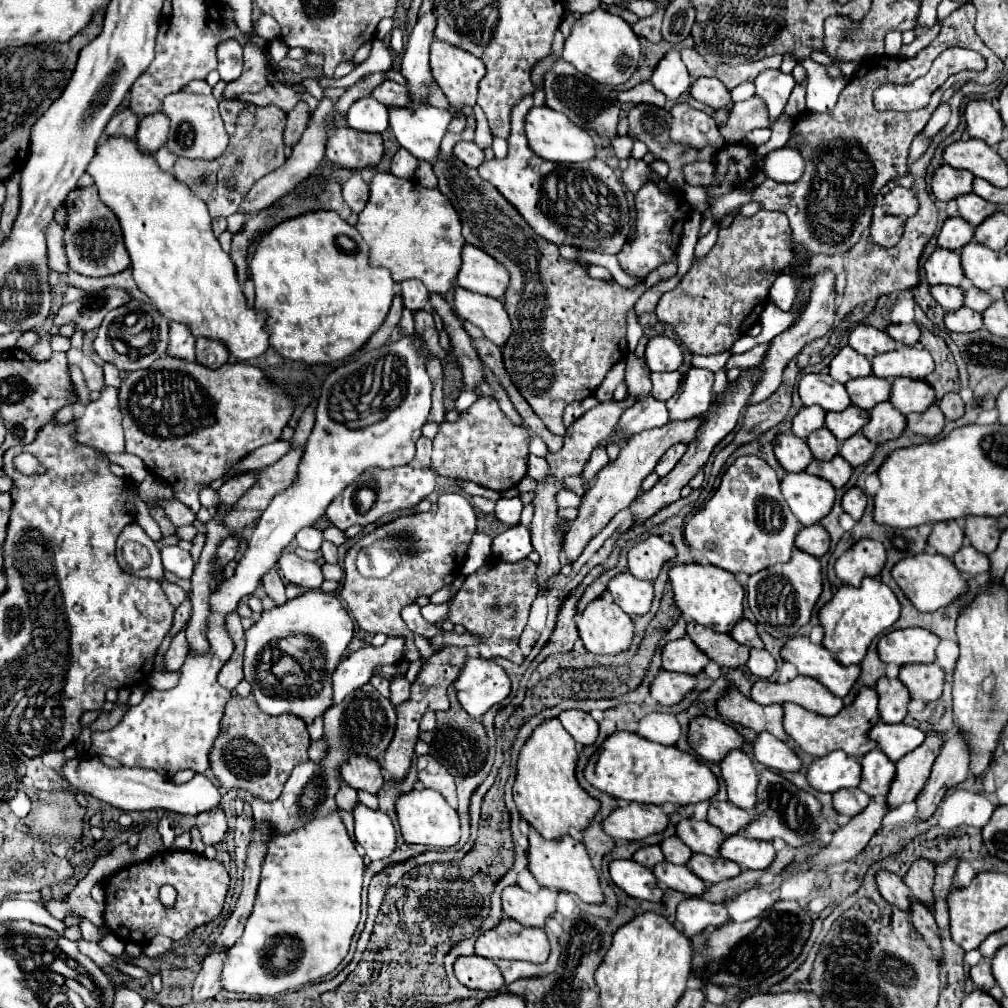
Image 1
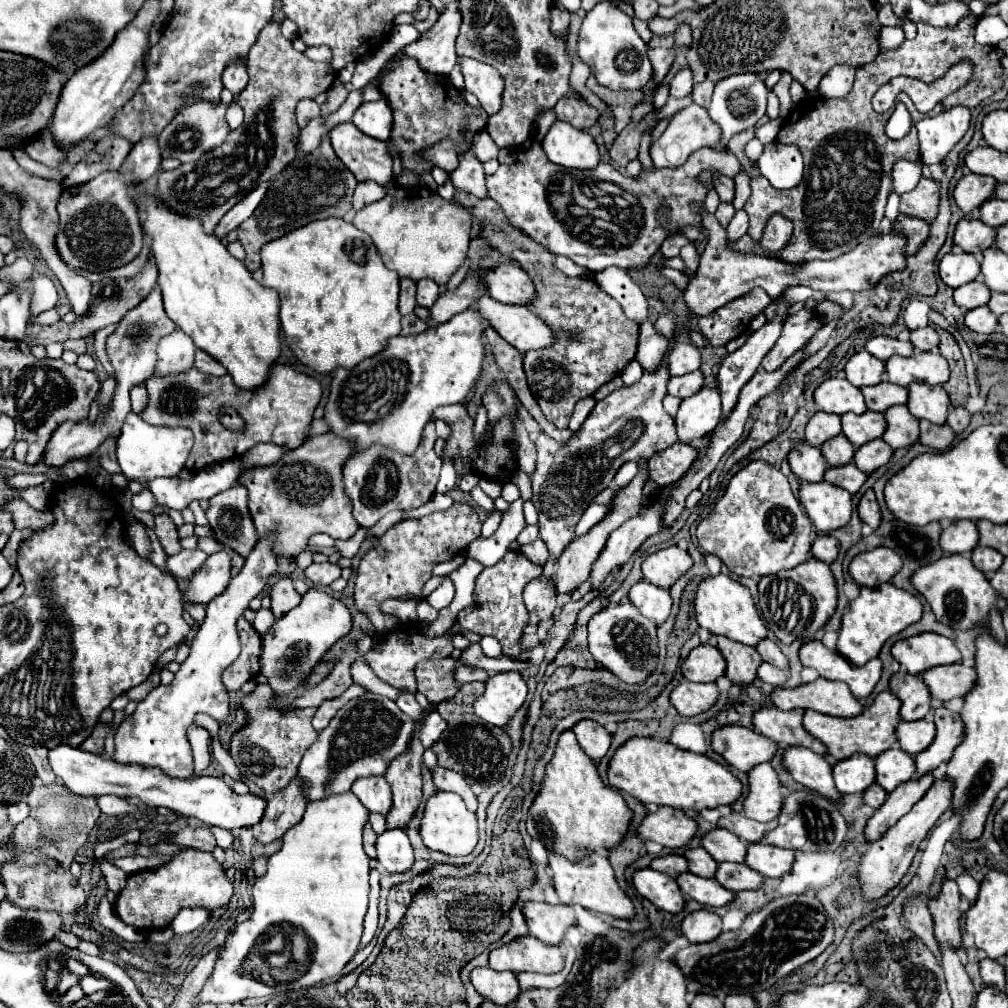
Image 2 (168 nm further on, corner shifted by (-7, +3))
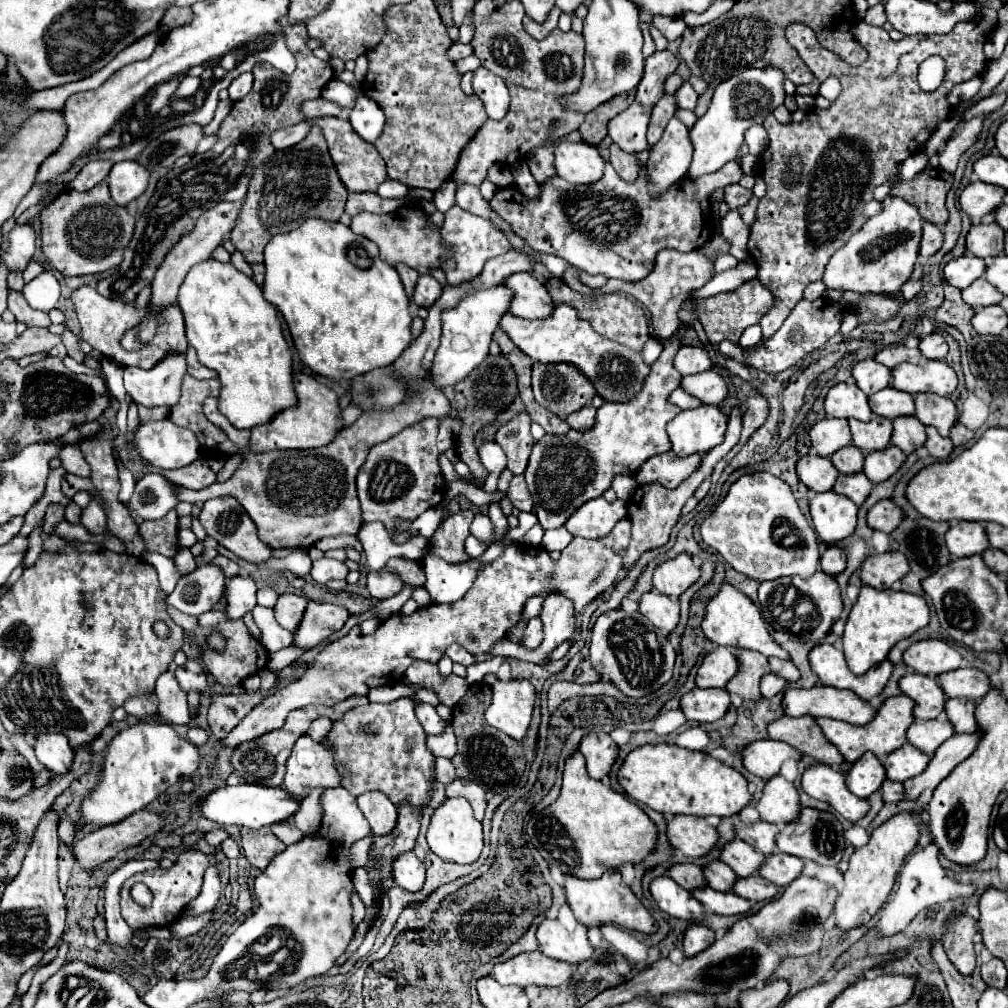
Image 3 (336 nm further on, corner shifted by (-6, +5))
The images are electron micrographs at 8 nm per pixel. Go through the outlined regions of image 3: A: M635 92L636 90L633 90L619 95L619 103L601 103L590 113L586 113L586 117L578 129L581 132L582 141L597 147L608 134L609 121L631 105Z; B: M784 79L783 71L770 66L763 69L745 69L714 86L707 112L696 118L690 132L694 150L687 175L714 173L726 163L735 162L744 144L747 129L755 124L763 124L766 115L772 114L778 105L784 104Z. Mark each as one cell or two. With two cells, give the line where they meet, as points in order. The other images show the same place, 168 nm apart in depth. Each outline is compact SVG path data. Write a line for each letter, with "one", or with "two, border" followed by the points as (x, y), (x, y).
A: one
B: one

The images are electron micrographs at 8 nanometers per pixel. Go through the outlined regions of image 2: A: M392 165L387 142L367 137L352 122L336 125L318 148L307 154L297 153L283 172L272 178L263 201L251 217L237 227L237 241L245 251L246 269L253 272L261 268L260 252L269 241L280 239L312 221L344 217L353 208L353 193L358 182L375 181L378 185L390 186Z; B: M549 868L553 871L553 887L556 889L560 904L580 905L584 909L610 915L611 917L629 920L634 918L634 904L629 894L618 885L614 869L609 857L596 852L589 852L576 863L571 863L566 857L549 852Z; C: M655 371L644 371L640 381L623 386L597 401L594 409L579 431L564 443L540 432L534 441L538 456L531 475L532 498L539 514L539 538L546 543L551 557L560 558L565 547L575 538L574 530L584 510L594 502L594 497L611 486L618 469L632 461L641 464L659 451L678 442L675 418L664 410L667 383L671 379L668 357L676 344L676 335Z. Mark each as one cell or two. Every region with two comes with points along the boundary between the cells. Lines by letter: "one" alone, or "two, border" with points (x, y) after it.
A: two, border (328, 135), (331, 147), (337, 158), (358, 181)
B: one
C: one

